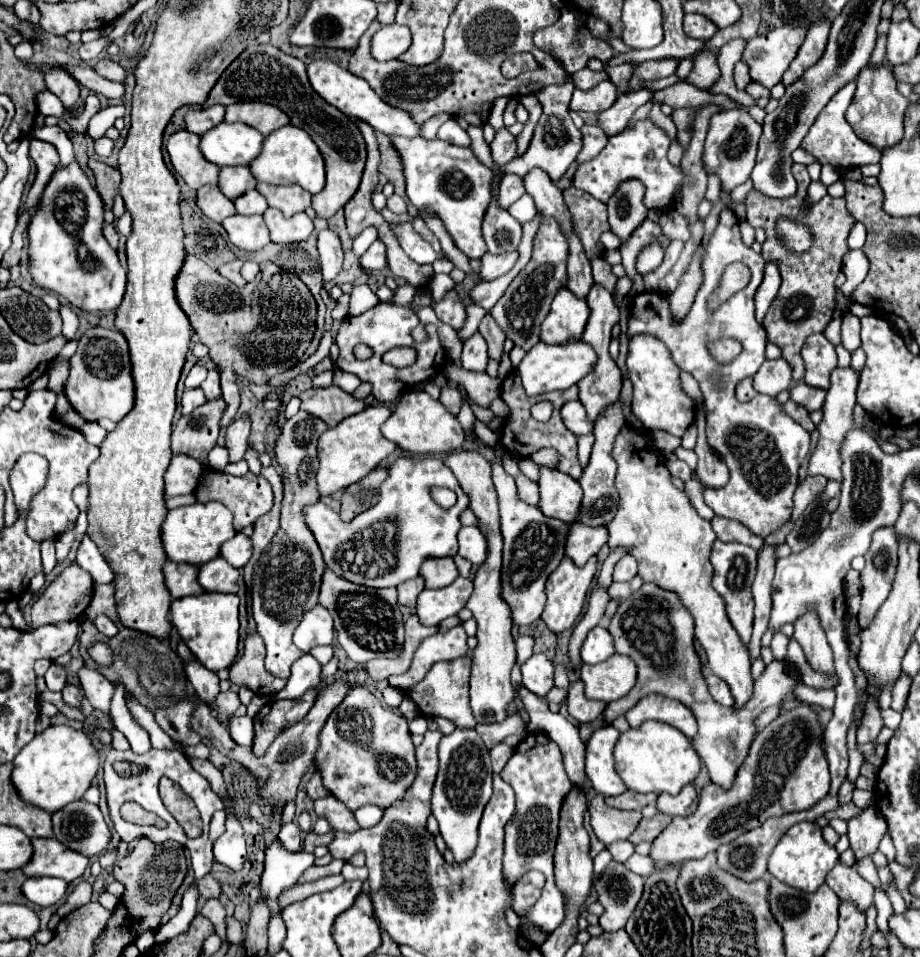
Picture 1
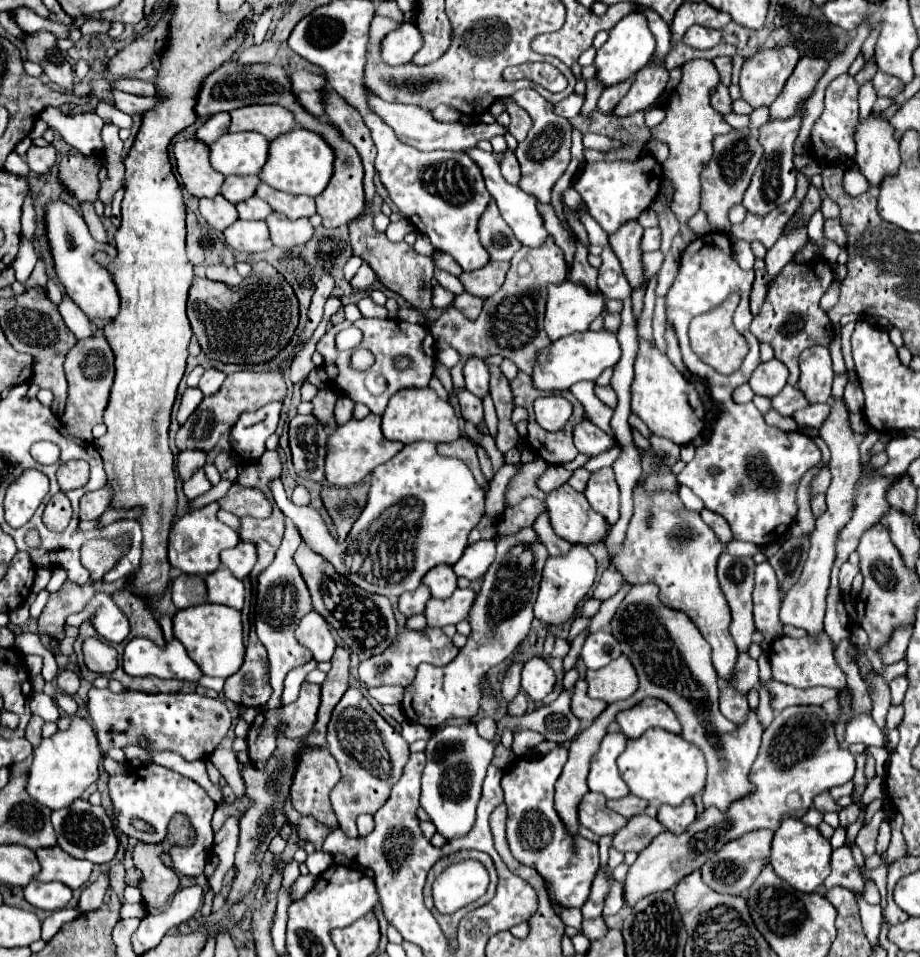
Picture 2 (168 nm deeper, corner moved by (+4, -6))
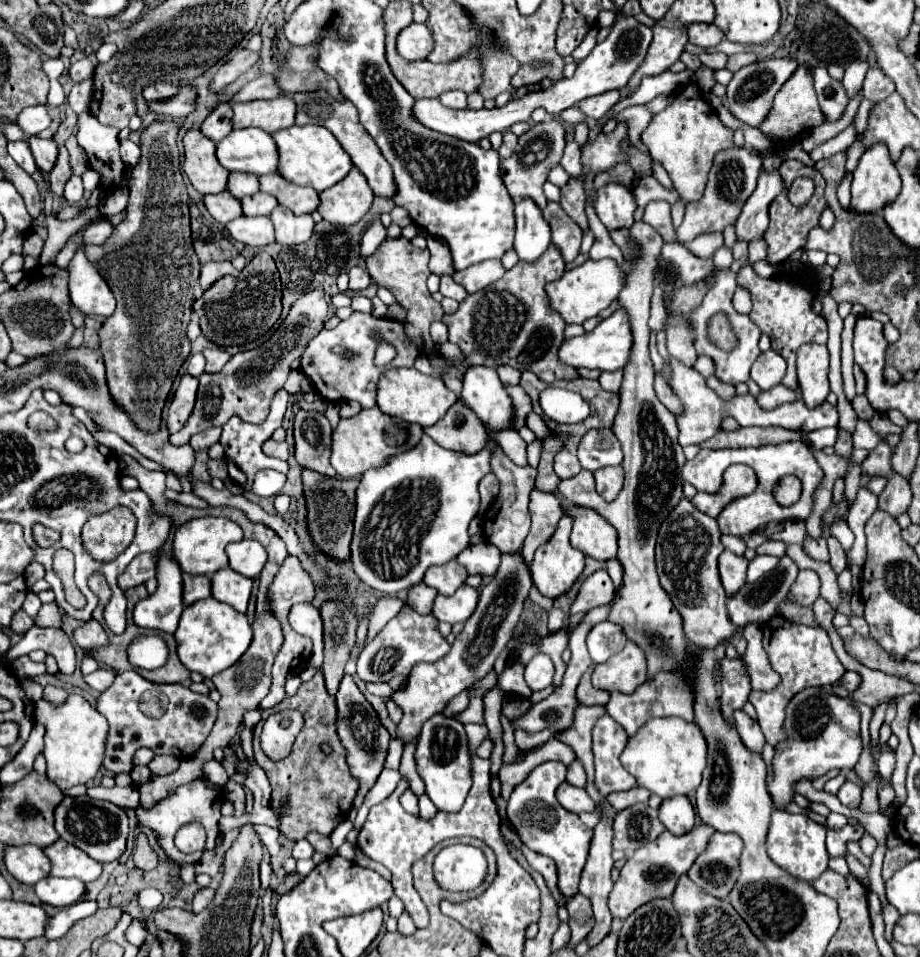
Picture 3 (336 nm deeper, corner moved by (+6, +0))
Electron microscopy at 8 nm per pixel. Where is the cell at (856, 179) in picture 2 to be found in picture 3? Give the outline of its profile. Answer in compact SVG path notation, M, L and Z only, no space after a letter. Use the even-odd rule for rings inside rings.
M846 172L844 178L842 178L842 182L840 182L840 186L838 186L838 200L840 200L840 204L844 208L850 206L850 182L852 182L852 174Z

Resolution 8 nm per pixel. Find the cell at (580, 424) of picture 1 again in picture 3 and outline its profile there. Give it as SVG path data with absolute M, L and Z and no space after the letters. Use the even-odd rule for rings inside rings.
M592 428L578 444L578 458L584 470L594 472L602 466L618 466L622 462L622 450L610 428Z

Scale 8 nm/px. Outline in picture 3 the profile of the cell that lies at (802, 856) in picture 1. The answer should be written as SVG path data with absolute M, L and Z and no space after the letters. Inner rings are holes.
M782 810L772 812L772 822L768 830L768 842L766 850L768 856L786 872L790 872L794 878L812 882L816 880L824 870L828 870L828 852L826 852L826 826L816 824L808 816L802 814L790 814Z

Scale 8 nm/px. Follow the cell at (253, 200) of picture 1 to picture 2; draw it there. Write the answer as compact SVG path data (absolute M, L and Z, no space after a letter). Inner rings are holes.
M252 196L240 204L236 204L238 216L242 220L266 220L272 214L272 208L268 202L260 200L258 196Z

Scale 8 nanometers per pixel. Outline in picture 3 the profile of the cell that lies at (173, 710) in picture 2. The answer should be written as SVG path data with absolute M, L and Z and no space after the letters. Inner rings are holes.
M122 672L116 676L114 684L106 688L96 702L96 710L108 720L110 732L106 736L106 752L104 752L104 766L110 772L130 772L132 770L132 756L138 748L148 746L154 754L170 754L176 758L190 758L194 752L204 744L206 736L212 730L216 720L216 702L210 696L196 694L182 684L154 684L144 680L140 674ZM146 690L158 690L168 696L168 710L160 718L148 718L140 712L138 702Z

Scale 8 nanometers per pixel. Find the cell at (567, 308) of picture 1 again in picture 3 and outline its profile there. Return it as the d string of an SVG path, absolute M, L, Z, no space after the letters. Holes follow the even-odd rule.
M604 258L598 262L588 260L578 268L566 270L562 278L546 284L546 294L550 298L550 308L554 308L554 312L558 312L566 324L582 324L584 320L594 318L604 308L608 308L612 300L618 298L622 286L624 286L622 268L614 260Z

